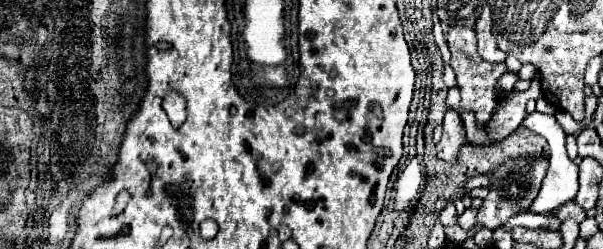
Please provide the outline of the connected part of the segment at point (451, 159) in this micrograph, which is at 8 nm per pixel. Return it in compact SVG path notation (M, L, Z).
M447 111L443 119L443 135L437 143L437 157L441 161L447 161L451 165L457 165L459 149L467 143L465 139L465 127L455 111Z

